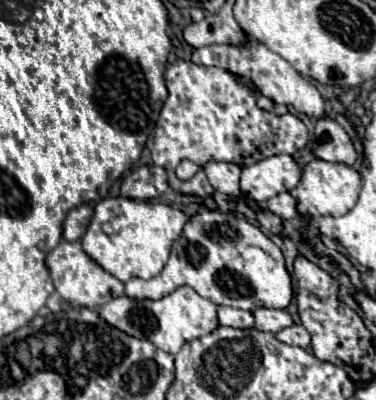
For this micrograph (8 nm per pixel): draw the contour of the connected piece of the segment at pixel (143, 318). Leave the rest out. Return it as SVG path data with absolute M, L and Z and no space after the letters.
M180 286L178 290L160 300L130 300L126 296L120 296L118 300L110 300L100 306L98 314L114 328L134 338L146 338L164 352L176 354L186 342L202 338L218 328L216 308L218 306L214 302L198 296L190 286Z

